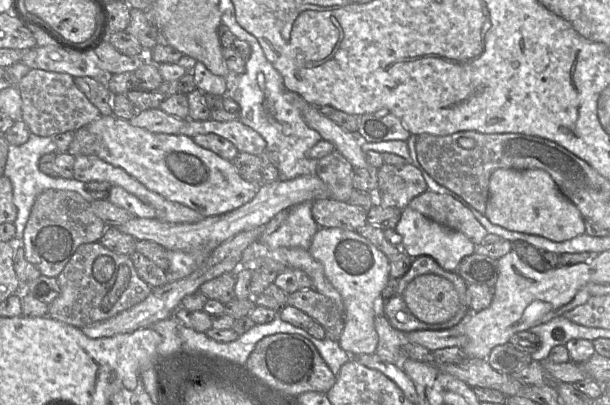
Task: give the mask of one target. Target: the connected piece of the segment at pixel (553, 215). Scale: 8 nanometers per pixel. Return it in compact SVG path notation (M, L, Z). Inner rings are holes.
M541 169L495 170L489 180L484 216L507 230L542 236L554 242L570 240L585 233L584 217L561 193L550 175Z

